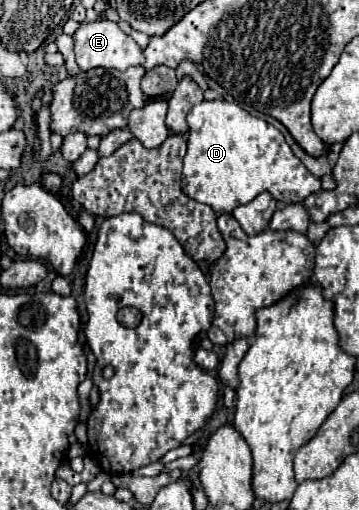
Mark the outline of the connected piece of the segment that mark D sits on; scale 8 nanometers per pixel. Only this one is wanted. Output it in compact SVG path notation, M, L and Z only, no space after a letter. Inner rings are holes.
M203 100L191 108L187 114L187 154L183 158L183 172L181 172L181 188L183 192L215 210L215 214L229 214L233 208L251 202L257 194L269 190L271 196L283 204L297 204L313 192L321 190L319 178L315 178L301 160L293 154L291 146L285 142L285 136L265 120L251 116L243 108L233 102L225 100Z

